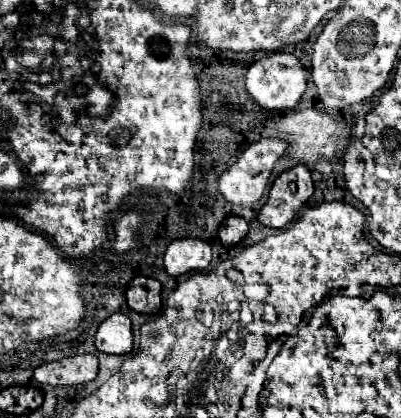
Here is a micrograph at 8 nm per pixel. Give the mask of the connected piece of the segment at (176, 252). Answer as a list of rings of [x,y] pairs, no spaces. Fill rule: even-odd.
[[[201,238],[173,240],[165,250],[165,270],[181,276],[191,270],[205,270],[211,262],[211,246]]]

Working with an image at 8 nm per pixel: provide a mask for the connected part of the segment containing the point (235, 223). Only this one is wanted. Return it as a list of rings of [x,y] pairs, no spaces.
[[[227,216],[219,226],[219,240],[225,246],[233,246],[247,236],[247,222],[241,216]]]

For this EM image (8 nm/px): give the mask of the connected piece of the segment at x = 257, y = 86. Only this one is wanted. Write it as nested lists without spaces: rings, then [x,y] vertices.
[[[273,52],[271,56],[265,56],[251,64],[245,76],[245,84],[247,92],[259,106],[271,110],[289,110],[299,104],[307,88],[307,68],[299,62],[299,58],[295,58],[289,52]]]

